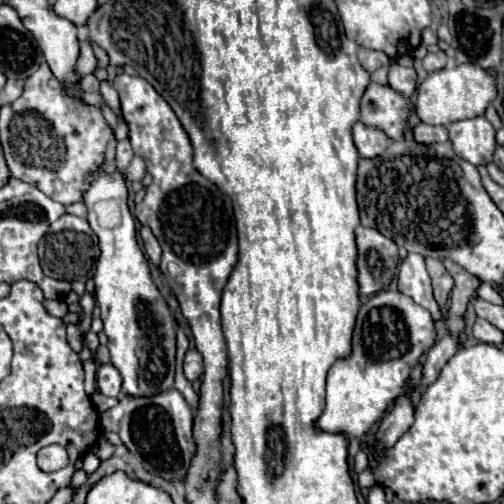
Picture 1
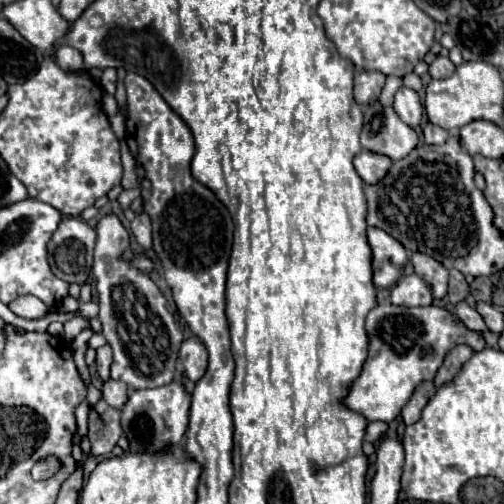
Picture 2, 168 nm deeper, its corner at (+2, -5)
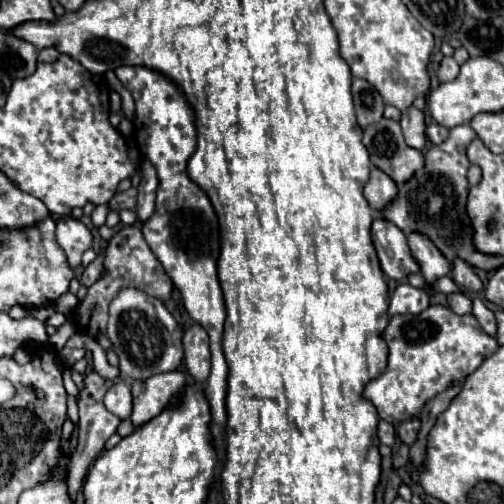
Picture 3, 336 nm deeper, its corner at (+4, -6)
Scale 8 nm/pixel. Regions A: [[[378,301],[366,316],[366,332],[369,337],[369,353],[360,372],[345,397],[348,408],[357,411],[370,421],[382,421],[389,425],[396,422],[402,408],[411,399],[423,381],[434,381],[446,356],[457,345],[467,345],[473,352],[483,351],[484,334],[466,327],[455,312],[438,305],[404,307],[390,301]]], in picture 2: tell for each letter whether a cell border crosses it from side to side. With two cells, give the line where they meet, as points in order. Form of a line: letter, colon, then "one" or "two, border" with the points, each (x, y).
A: one

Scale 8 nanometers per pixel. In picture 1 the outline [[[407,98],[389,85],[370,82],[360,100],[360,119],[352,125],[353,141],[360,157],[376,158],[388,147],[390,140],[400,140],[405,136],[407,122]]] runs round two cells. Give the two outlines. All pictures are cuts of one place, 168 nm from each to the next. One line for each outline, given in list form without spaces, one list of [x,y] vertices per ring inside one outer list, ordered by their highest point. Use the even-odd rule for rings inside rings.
[[[370,82],[360,100],[359,121],[369,127],[380,128],[389,140],[405,136],[407,98],[389,85]]]
[[[361,121],[352,125],[352,134],[358,153],[363,158],[381,156],[390,141],[380,128],[366,126]]]

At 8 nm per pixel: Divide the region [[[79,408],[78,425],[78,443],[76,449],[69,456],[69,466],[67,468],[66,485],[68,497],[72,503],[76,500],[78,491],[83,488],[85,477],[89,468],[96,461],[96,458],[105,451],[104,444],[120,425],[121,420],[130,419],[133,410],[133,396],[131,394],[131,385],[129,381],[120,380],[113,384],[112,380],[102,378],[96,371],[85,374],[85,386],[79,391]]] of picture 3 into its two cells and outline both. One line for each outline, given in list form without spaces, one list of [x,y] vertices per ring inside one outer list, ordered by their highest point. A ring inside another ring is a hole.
[[[93,370],[91,373],[85,374],[85,386],[79,391],[79,400],[77,400],[80,415],[80,421],[77,423],[78,443],[76,449],[69,456],[69,466],[65,474],[68,497],[70,497],[72,503],[75,502],[78,491],[83,488],[89,468],[96,461],[96,458],[105,451],[104,444],[106,444],[110,436],[116,434],[116,429],[120,425],[121,418],[112,414],[103,404],[104,396],[111,386],[113,386],[112,380],[102,378]]]
[[[120,380],[107,390],[104,399],[104,407],[121,420],[130,419],[133,410],[133,396],[129,381]]]

